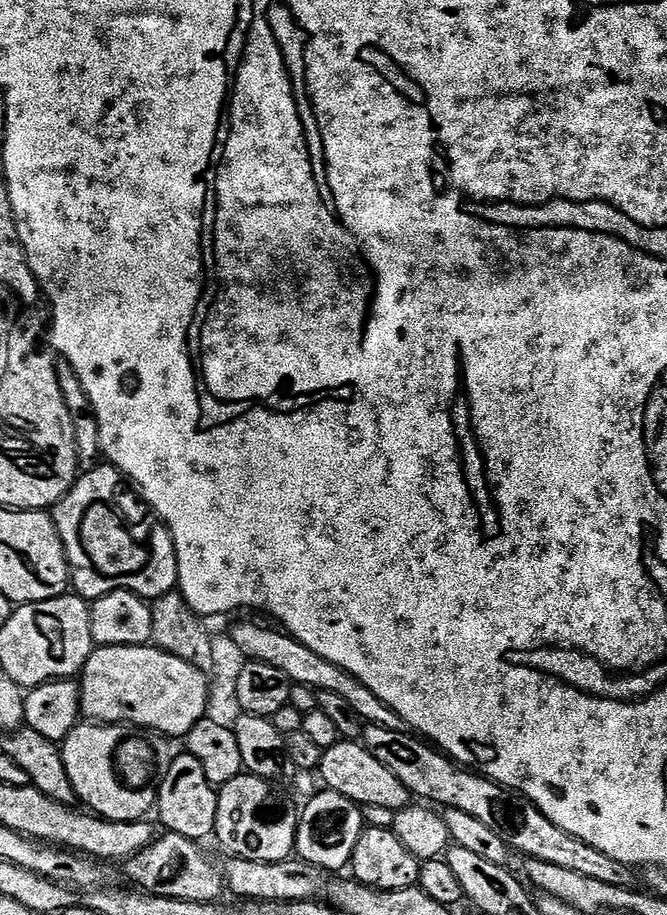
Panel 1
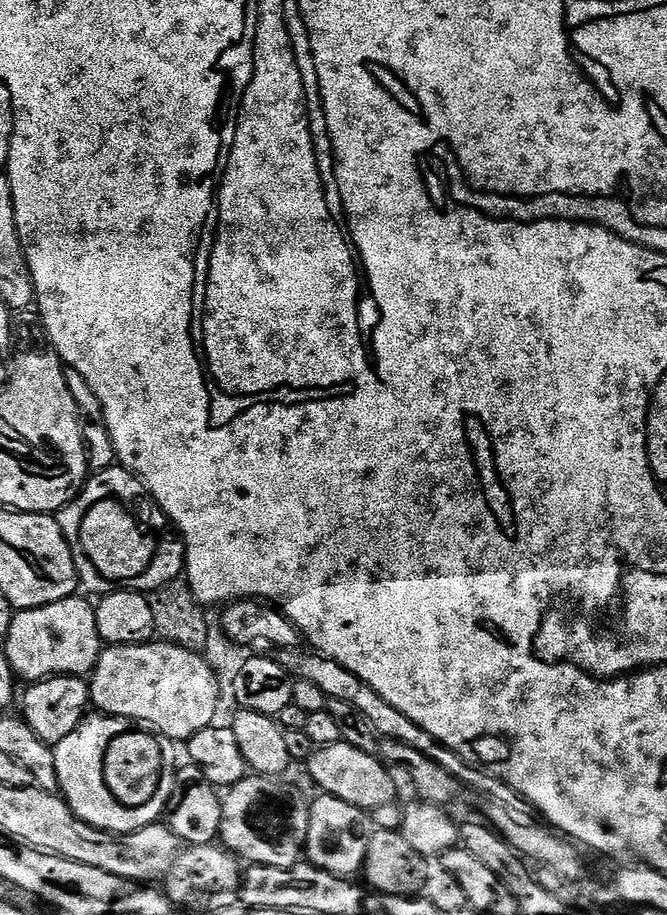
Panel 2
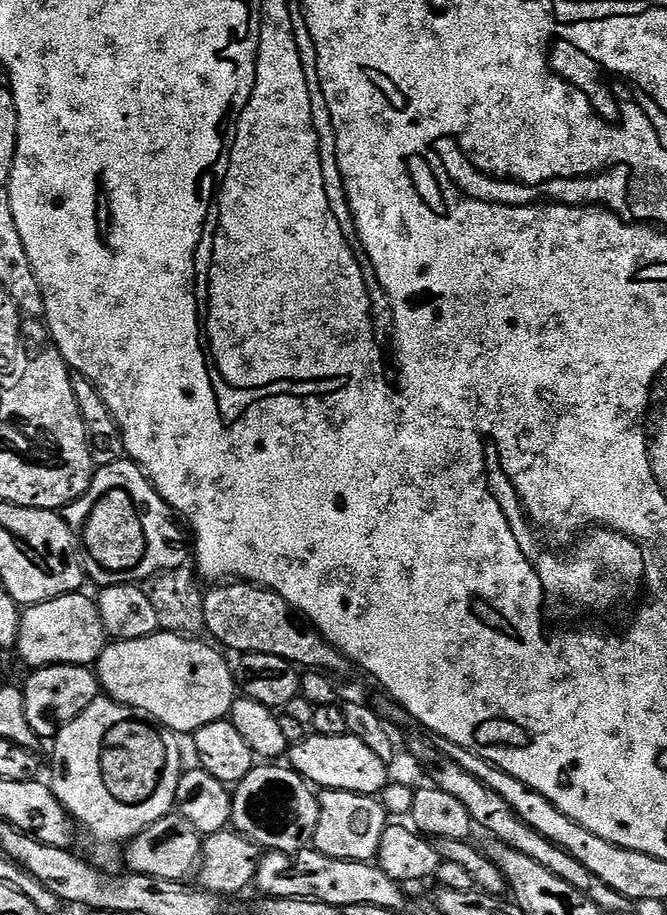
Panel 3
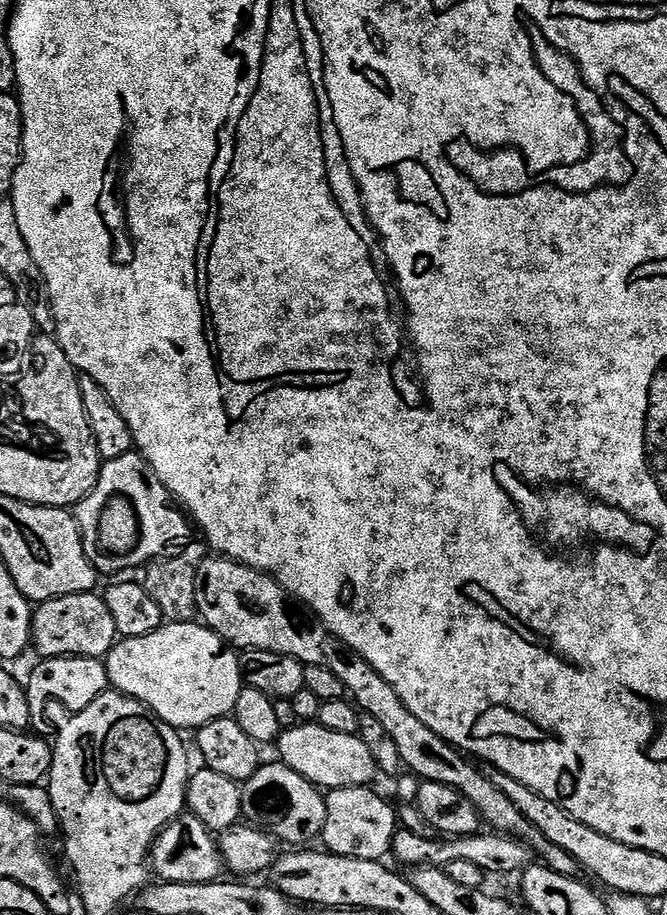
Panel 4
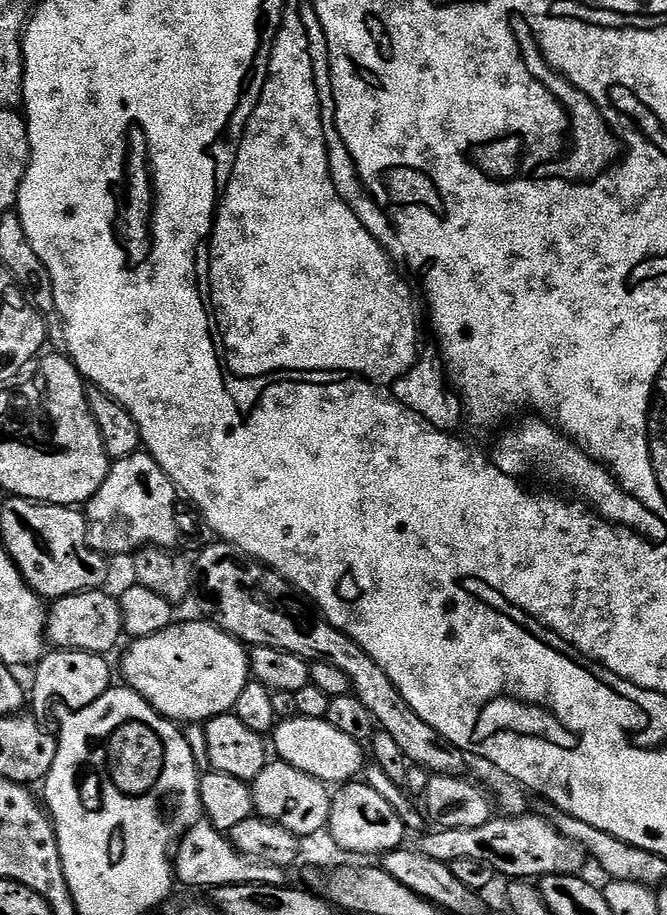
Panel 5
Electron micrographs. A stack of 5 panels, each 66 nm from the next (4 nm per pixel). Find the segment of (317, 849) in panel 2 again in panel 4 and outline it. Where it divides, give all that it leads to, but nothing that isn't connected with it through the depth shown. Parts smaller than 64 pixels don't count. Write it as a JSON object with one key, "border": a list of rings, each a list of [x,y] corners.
{"border":[[[371,787],[363,788],[334,788],[326,796],[326,822],[322,833],[323,847],[334,855],[359,860],[383,861],[392,850],[392,840],[398,831],[397,809],[388,805]]]}

